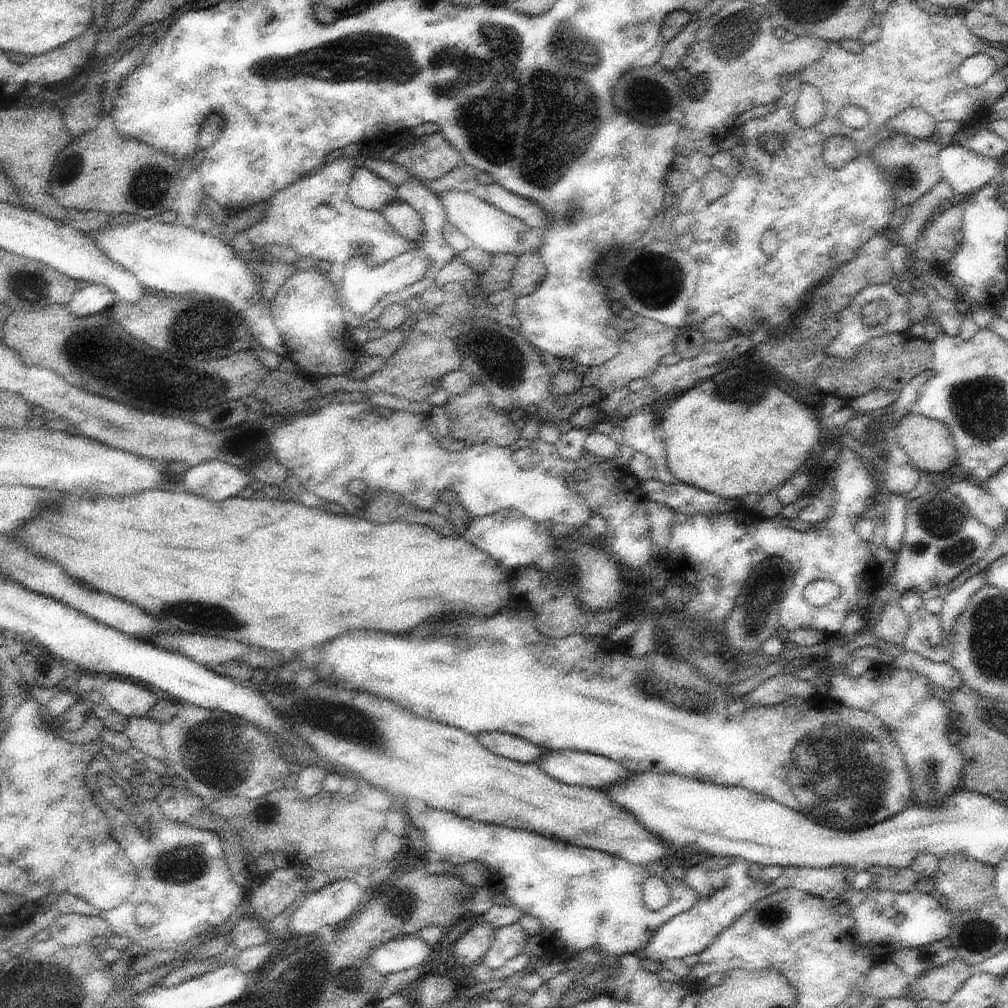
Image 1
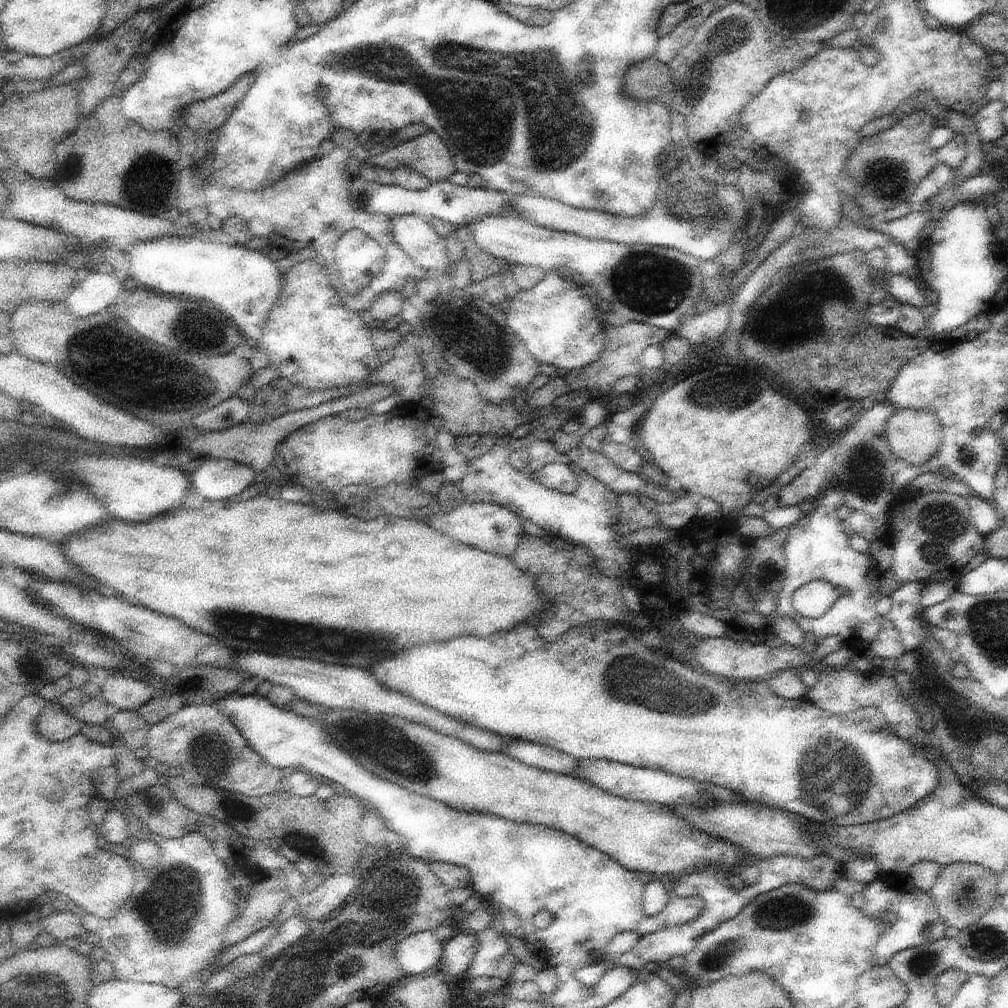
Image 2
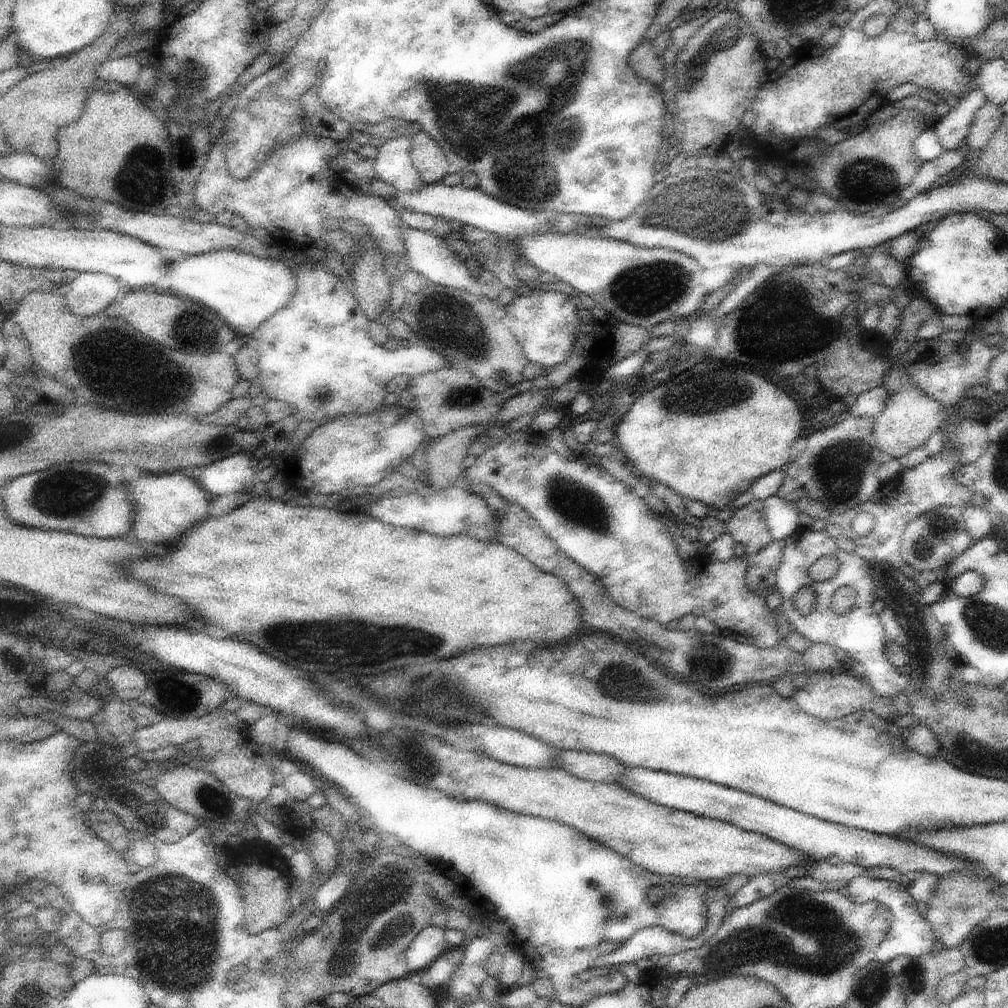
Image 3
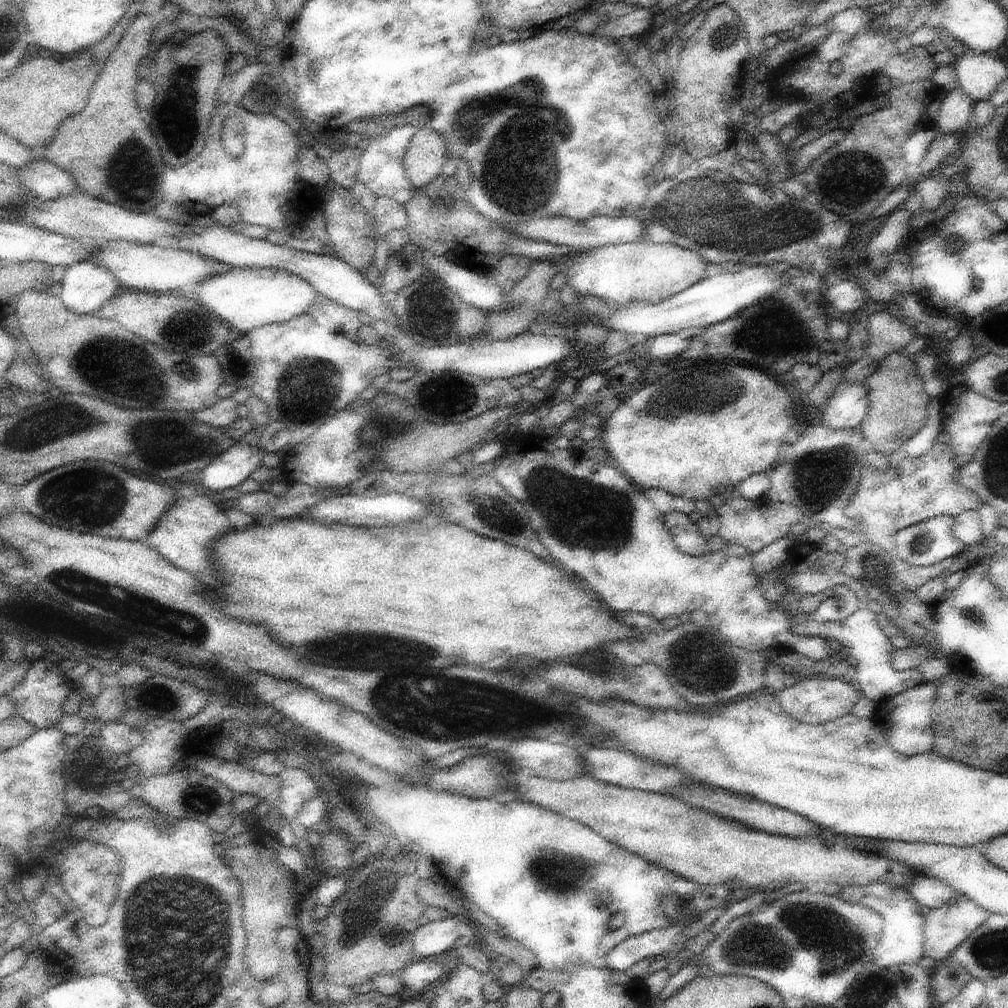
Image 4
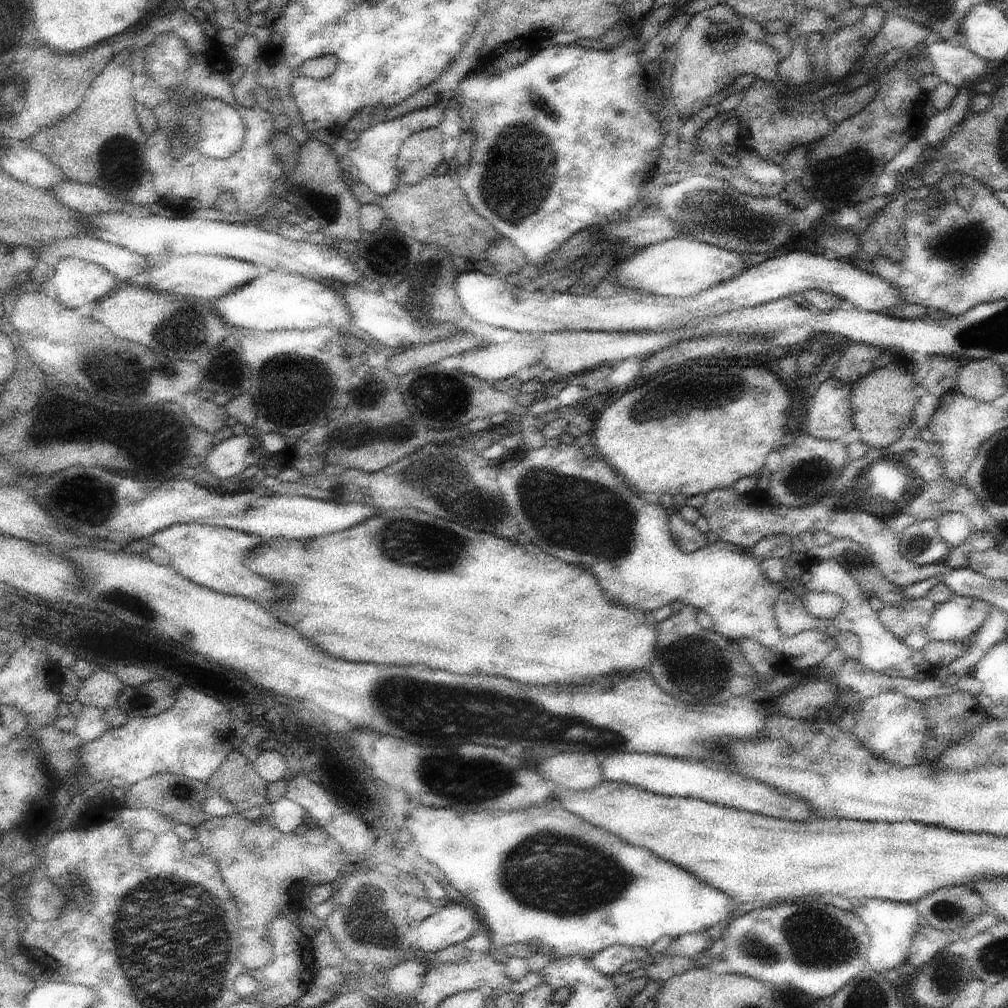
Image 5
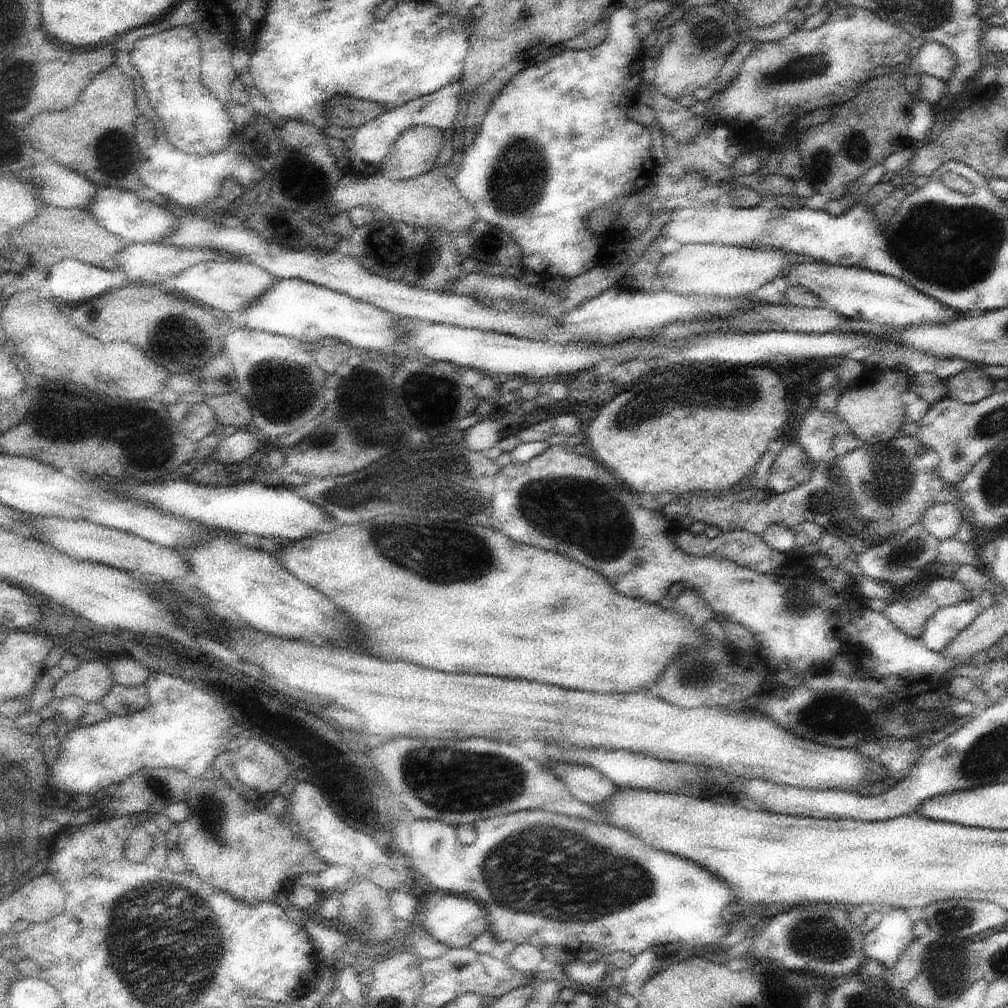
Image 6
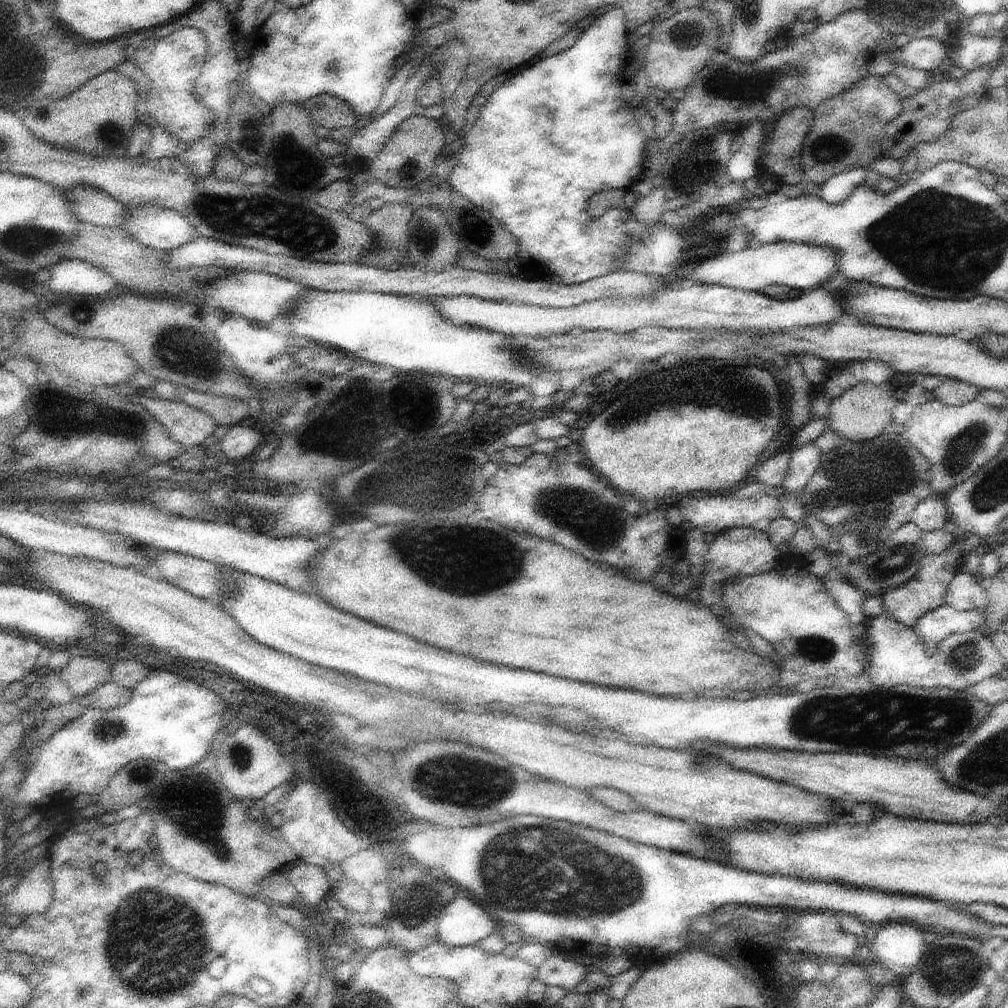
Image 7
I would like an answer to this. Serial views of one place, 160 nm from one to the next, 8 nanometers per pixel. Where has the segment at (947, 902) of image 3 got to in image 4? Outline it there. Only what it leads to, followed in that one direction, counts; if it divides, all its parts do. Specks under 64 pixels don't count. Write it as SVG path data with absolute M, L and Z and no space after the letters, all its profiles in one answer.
M958 892L957 897L948 904L930 909L925 916L925 956L936 959L936 962L950 958L953 952L966 938L988 920L991 912L976 904L967 894Z

